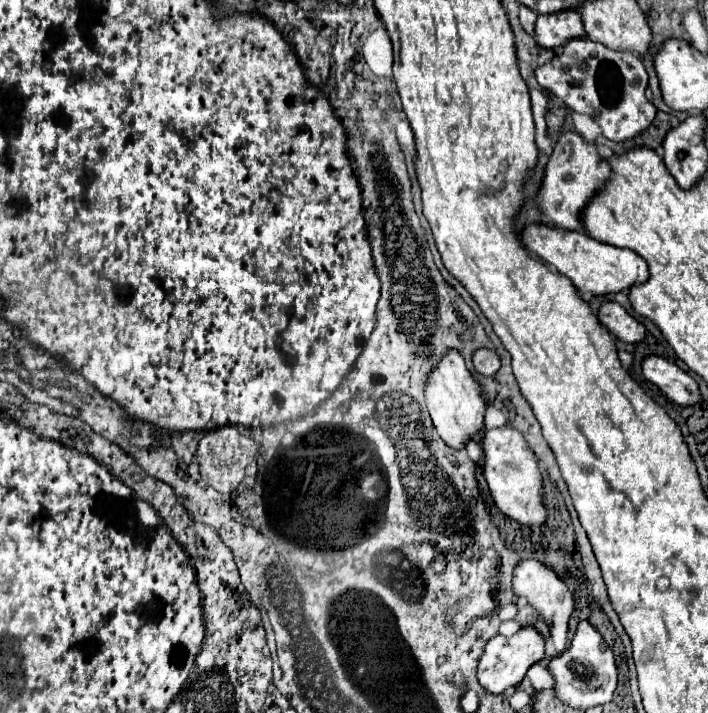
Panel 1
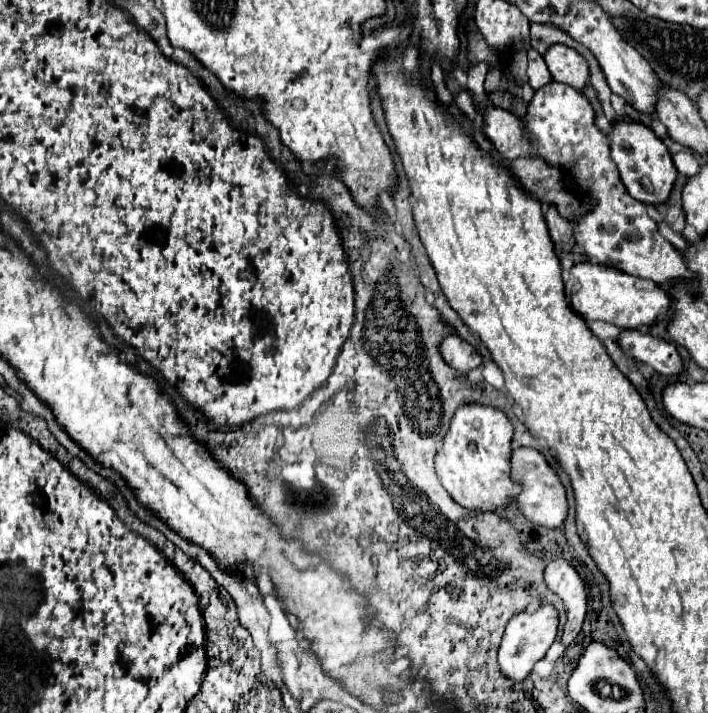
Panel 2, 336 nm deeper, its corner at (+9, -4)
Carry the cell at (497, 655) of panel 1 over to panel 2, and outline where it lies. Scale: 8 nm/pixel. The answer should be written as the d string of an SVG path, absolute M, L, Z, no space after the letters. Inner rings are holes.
M543 604L533 614L527 614L527 612L515 614L505 628L499 656L497 656L501 674L513 682L521 682L523 678L527 678L535 662L539 662L551 648L551 644L555 642L555 636L557 636L557 610L553 606Z

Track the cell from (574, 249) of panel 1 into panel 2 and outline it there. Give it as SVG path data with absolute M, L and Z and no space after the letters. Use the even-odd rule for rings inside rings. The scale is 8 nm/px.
M577 262L571 268L571 276L565 282L565 298L569 306L585 320L603 320L619 328L639 328L655 324L659 314L667 314L671 306L671 296L663 286L655 286L653 280L631 276L619 272L617 268L605 264Z

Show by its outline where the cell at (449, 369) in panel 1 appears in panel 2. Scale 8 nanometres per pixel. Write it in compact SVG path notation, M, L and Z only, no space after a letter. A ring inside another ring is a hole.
M461 404L449 424L447 434L441 440L441 450L435 454L435 472L445 486L445 490L465 508L471 510L503 510L515 500L521 488L509 478L509 458L511 458L511 436L513 426L503 410L485 404Z

